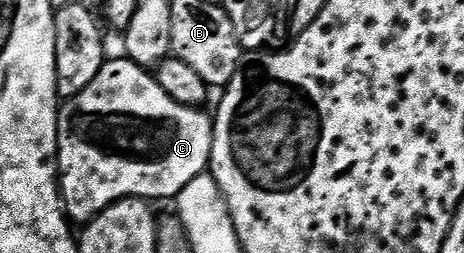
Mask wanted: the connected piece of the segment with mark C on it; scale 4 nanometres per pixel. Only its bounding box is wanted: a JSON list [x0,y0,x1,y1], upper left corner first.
[56,59,214,223]

